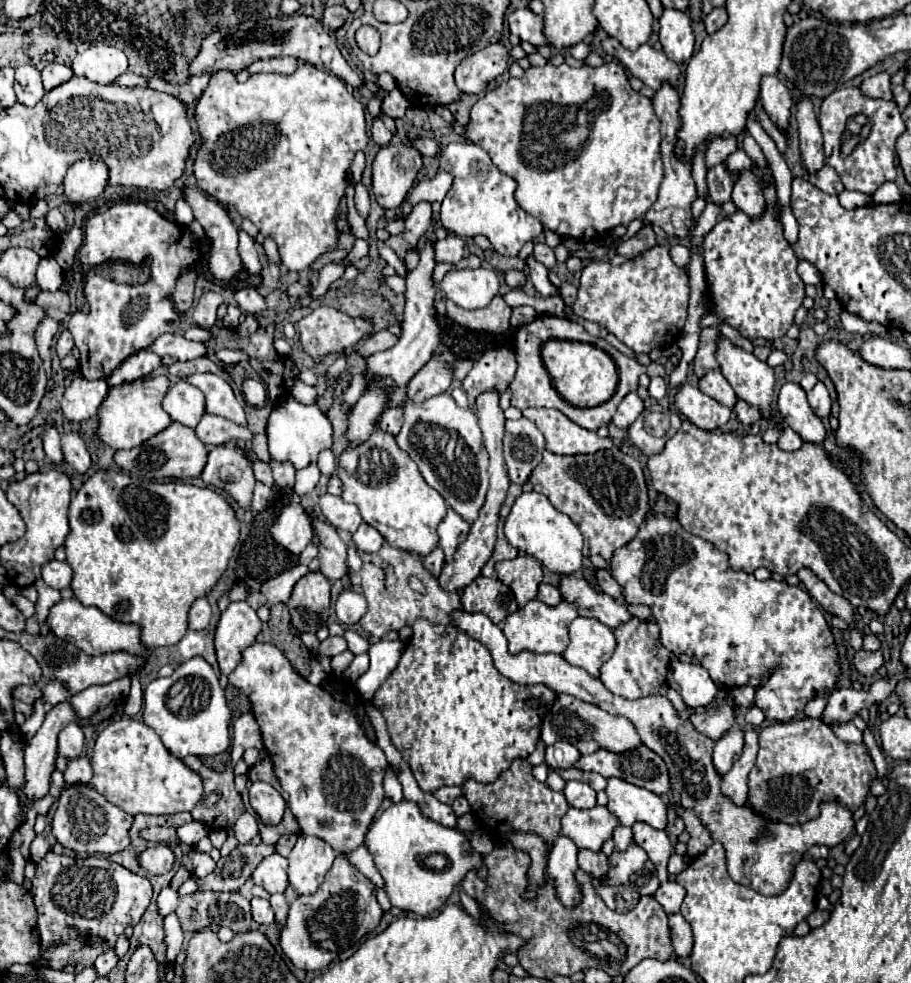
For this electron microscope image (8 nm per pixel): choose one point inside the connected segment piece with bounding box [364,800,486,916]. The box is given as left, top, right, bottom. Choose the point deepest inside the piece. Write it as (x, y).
(421, 862)

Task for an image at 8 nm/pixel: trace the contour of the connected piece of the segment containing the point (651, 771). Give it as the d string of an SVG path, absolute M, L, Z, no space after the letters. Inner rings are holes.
M644 744L640 748L632 748L632 752L608 752L604 748L598 748L594 754L590 756L582 756L578 760L578 768L580 770L590 770L590 772L598 772L604 778L620 778L620 780L628 780L630 784L648 788L650 792L656 792L658 796L664 796L670 792L670 776L668 776L668 768L664 764L664 760L660 756L656 756L656 752L652 752L650 748L646 748Z

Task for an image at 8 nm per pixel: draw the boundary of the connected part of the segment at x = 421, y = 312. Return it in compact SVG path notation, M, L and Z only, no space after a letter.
M426 240L426 244L420 248L420 264L414 272L408 274L406 278L406 310L404 310L404 334L398 340L398 344L390 350L376 352L366 358L366 368L372 374L380 376L390 376L394 378L396 384L404 386L412 376L436 354L440 346L440 326L436 320L436 294L438 288L432 280L432 270L436 266L436 256L434 256L434 244Z

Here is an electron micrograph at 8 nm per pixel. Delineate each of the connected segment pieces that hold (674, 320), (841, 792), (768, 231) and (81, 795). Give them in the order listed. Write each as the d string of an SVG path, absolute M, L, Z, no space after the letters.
M656 246L646 254L612 266L604 260L604 274L582 274L572 312L596 322L634 352L650 352L664 340L678 336L688 316L690 284L684 268L676 266L668 248Z
M798 716L788 722L776 722L760 730L758 760L748 776L748 786L750 786L748 804L772 820L782 820L786 824L802 824L816 818L820 814L818 804L830 798L840 800L854 812L858 806L864 804L864 798L868 796L870 780L874 776L876 776L876 768L864 746L842 742L822 720Z
M766 208L760 220L750 220L744 212L736 210L730 218L720 220L704 238L704 272L710 296L716 304L716 316L726 320L746 338L782 338L794 324L794 314L804 300L804 282L796 272L798 258L782 236L782 224L774 218L774 210Z
M76 784L60 794L58 808L52 820L52 832L64 848L70 848L78 854L116 854L130 842L128 838L130 824L132 816L128 816L118 806L110 804L92 786Z

